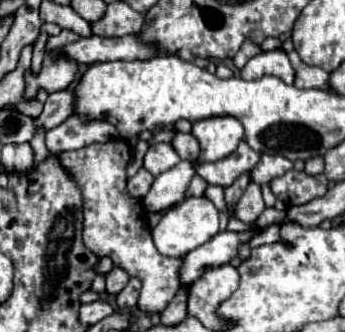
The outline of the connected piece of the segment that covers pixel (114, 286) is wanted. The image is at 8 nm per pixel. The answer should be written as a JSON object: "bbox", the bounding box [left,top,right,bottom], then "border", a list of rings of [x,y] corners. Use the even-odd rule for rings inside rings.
{"bbox":[107,265,129,295],"border":[[[115,265],[115,269],[111,269],[111,273],[107,275],[107,293],[117,295],[127,285],[127,281],[129,281],[129,273]]]}

